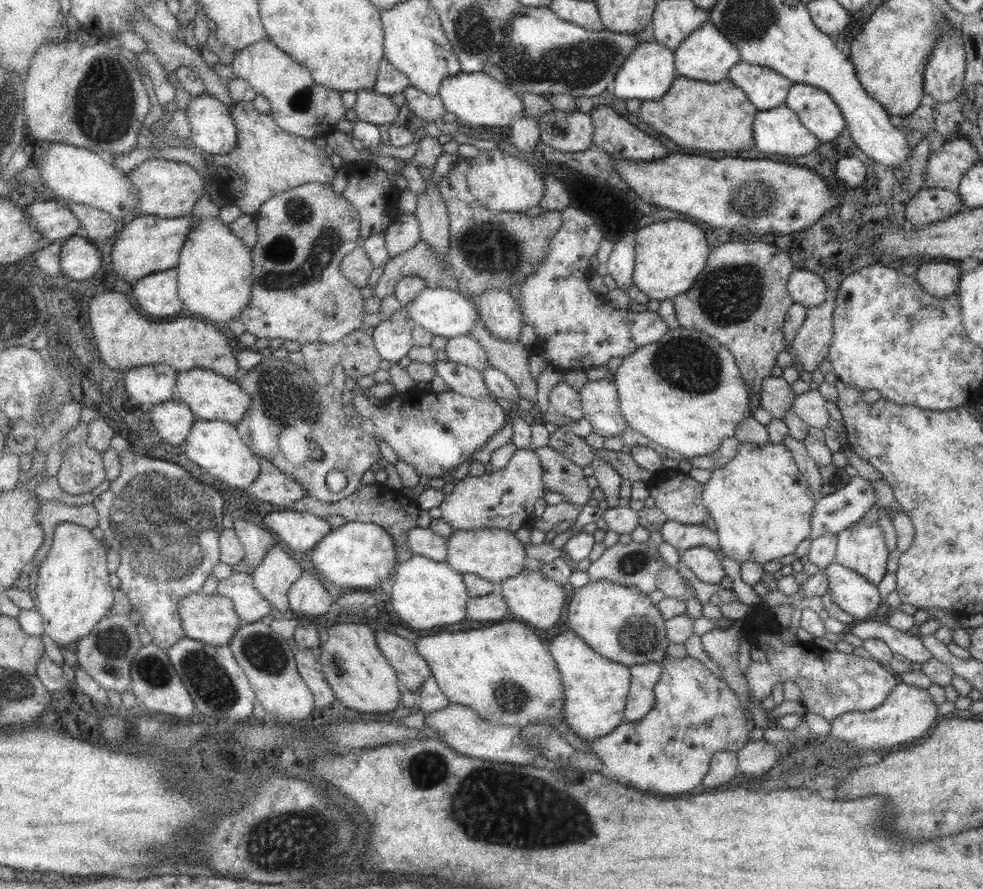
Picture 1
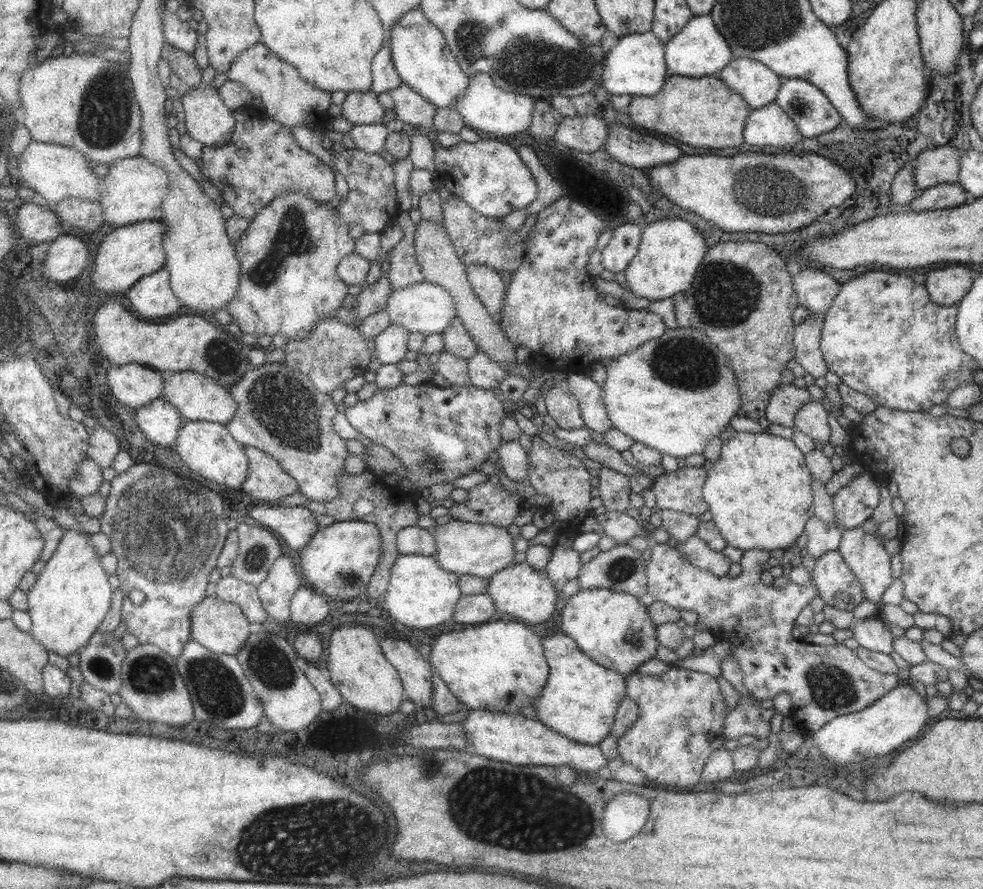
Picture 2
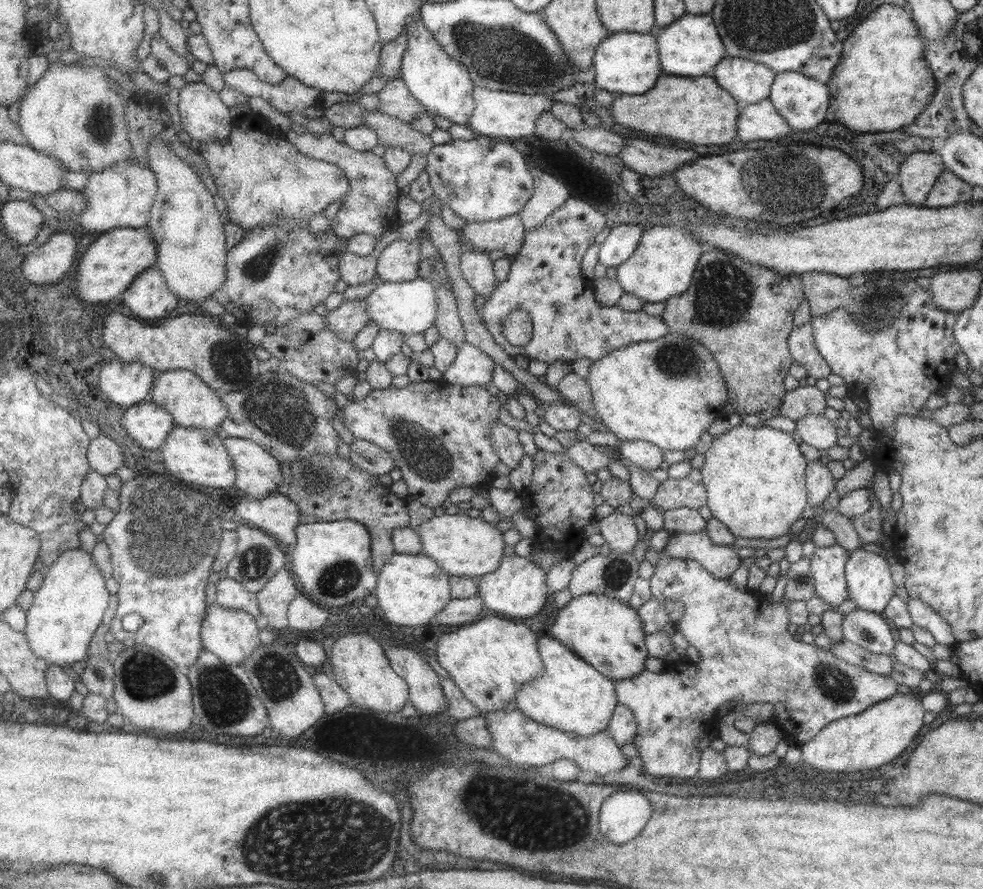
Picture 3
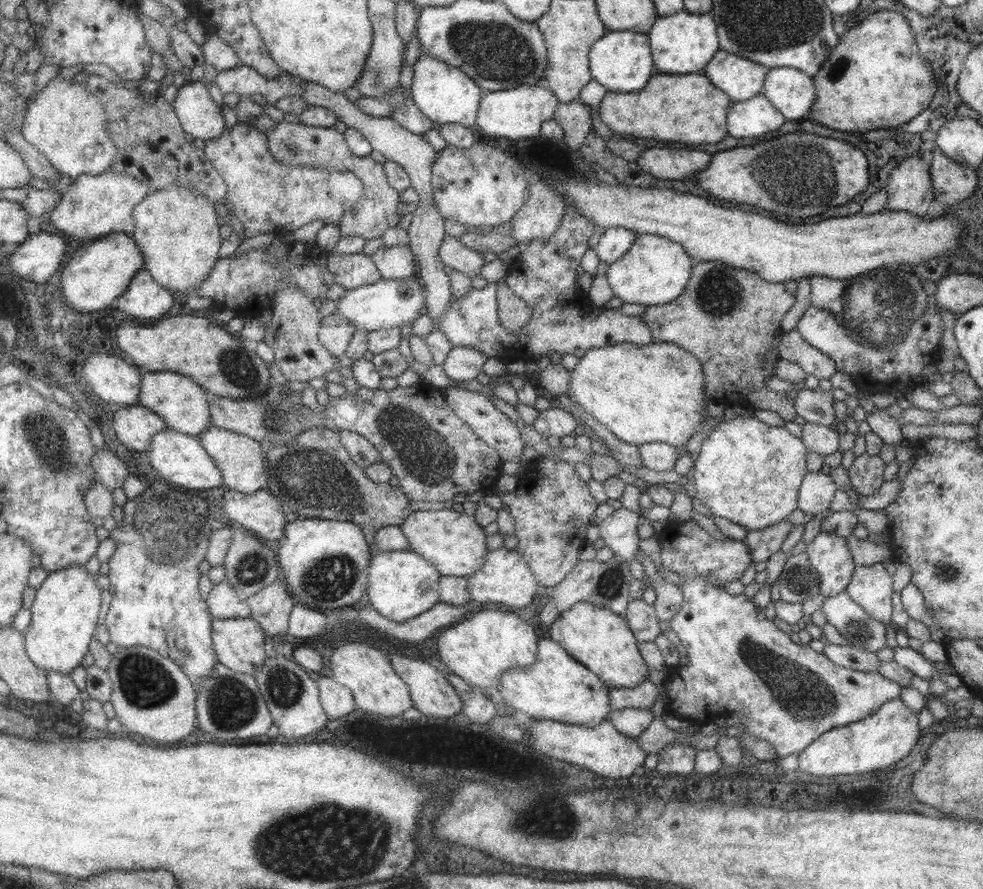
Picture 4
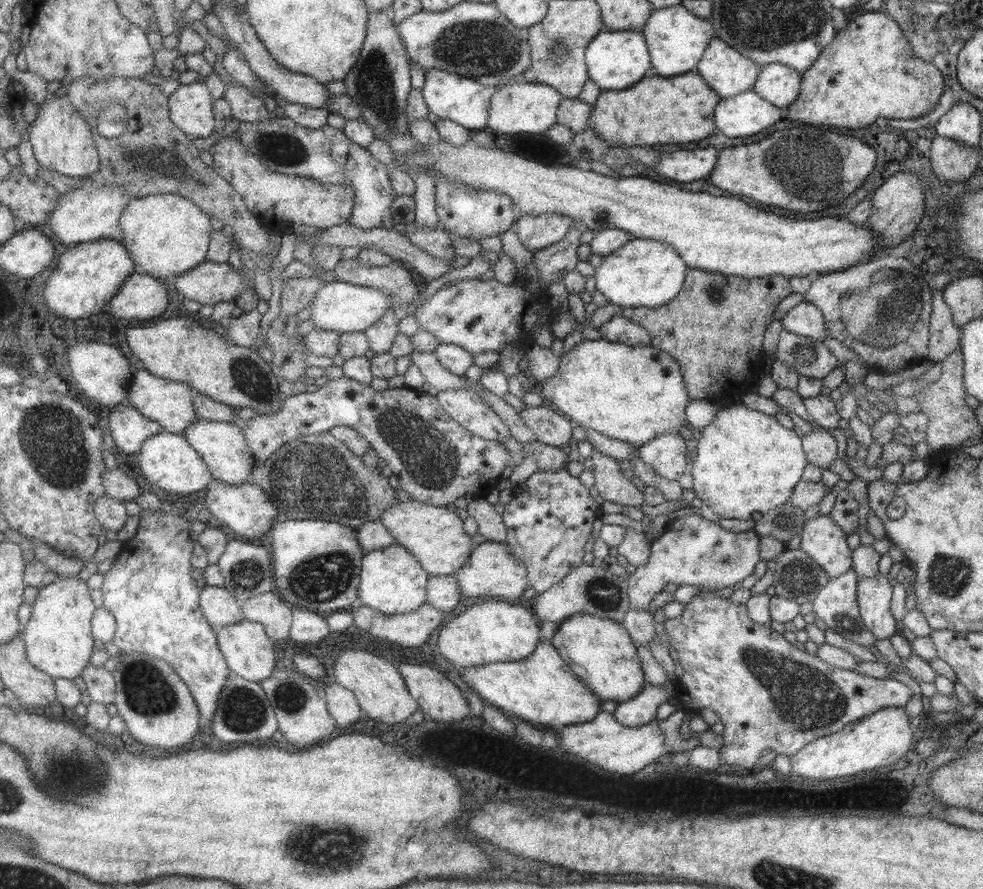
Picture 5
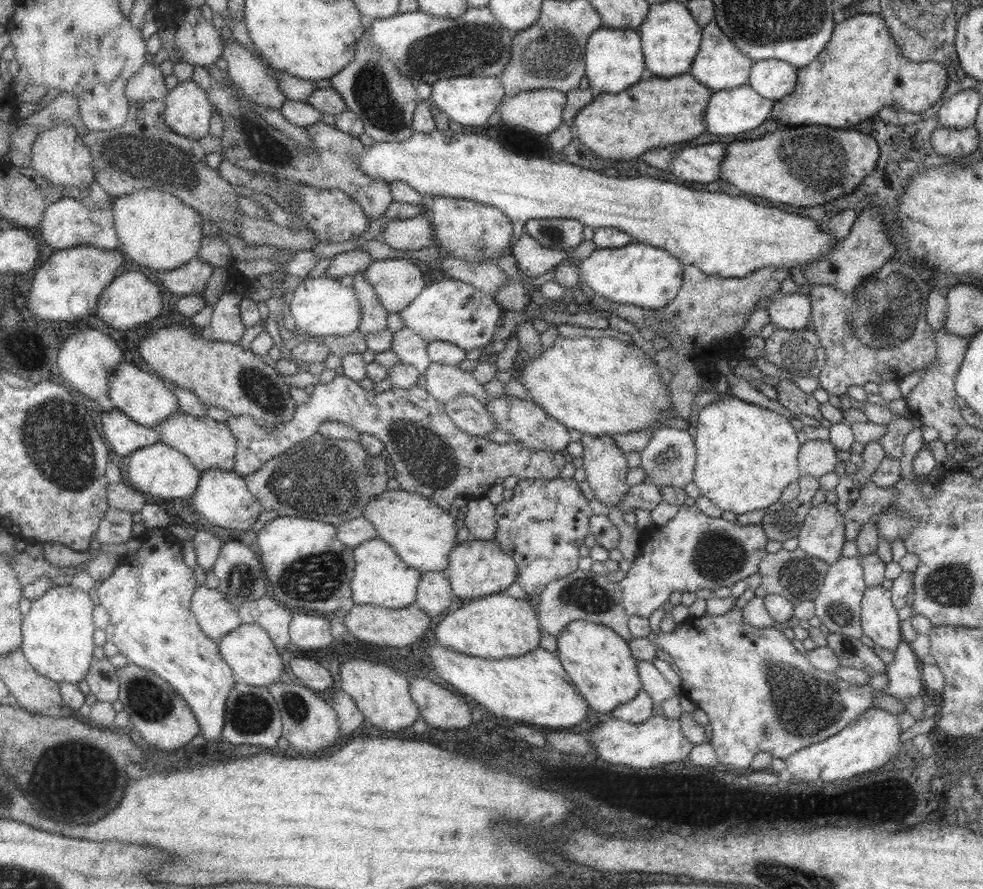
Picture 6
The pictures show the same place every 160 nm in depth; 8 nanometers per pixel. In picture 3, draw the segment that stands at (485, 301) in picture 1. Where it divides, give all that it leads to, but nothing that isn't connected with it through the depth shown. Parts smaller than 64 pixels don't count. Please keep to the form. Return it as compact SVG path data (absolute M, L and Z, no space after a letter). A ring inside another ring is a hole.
M461 251L459 255L460 272L475 295L484 298L495 291L497 280L493 275L493 262L483 251Z

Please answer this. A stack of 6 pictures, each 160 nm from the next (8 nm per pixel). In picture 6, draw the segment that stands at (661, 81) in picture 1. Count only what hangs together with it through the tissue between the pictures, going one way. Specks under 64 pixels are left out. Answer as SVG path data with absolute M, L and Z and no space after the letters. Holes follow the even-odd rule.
M601 26L588 36L584 50L584 74L595 92L617 94L646 75L639 33L630 29Z

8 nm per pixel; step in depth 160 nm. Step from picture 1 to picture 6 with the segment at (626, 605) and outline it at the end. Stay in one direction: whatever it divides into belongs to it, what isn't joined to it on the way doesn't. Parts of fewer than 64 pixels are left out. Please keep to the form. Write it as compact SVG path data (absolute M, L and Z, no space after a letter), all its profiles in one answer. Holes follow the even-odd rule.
M582 620L568 622L556 636L555 653L569 680L591 710L601 714L611 712L640 691L641 679L628 641L606 626Z

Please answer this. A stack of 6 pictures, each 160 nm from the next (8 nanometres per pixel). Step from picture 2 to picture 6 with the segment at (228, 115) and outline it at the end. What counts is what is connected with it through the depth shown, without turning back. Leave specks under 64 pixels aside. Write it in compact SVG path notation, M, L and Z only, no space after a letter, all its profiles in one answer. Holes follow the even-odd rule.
M191 79L178 81L178 83L164 96L165 101L165 122L176 131L177 134L184 135L190 140L199 140L207 136L209 132L209 119L212 115L213 106L208 101L207 92L198 87Z

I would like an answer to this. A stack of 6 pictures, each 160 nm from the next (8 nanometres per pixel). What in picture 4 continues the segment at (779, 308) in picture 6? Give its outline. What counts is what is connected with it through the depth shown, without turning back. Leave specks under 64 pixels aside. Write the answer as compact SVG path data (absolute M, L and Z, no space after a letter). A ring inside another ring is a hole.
M927 305L925 312L919 318L915 318L915 322L908 328L906 335L891 348L865 346L860 342L853 342L853 339L845 334L845 329L833 318L833 314L815 307L809 307L801 315L795 329L809 346L828 356L836 365L838 372L850 375L858 391L863 391L865 395L878 391L882 391L885 395L891 393L898 400L899 393L906 395L920 386L915 377L922 377L923 366L935 365L938 362L943 349L941 346L942 319L935 306Z

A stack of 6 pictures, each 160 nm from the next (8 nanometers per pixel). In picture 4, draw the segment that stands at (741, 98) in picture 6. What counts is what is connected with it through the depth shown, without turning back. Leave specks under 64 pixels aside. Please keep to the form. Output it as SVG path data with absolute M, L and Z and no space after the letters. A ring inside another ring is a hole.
M757 94L749 100L735 102L731 101L726 114L727 134L733 138L753 138L767 132L777 130L784 122L784 116L763 96Z

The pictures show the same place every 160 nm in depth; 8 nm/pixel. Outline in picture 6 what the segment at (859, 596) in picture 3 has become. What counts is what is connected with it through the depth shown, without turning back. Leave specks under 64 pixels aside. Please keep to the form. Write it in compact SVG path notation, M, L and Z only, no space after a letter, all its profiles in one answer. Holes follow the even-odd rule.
M881 585L866 587L860 600L860 625L863 636L870 638L876 646L894 652L897 643L903 639L899 631L899 621L897 609L890 599L890 590L885 590Z

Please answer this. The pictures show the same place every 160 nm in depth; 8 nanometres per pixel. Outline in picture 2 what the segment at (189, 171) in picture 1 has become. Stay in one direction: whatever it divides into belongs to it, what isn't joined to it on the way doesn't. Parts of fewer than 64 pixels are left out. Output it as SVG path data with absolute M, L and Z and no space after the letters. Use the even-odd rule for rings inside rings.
M142 155L117 161L107 176L104 176L104 191L101 204L105 209L106 222L113 227L124 227L143 221L157 221L164 216L161 205L168 196L168 174L162 166L149 162Z

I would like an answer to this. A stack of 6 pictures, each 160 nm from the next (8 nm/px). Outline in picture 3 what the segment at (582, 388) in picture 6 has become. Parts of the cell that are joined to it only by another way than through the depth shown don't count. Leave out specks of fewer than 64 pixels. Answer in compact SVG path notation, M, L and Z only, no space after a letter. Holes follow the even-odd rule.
M668 331L665 336L661 336L657 340L634 342L621 348L615 349L613 352L608 352L603 358L593 360L588 368L588 374L585 380L585 386L589 388L589 394L592 395L592 405L598 412L598 418L608 428L610 432L613 432L615 436L621 441L647 441L663 450L663 452L669 452L673 450L687 450L687 448L694 448L695 444L699 442L701 434L705 432L718 417L721 412L722 406L727 403L727 390L725 390L725 380L721 378L721 372L719 372L719 365L715 362L715 358L710 354L709 350L700 342L686 337L681 333L673 333Z

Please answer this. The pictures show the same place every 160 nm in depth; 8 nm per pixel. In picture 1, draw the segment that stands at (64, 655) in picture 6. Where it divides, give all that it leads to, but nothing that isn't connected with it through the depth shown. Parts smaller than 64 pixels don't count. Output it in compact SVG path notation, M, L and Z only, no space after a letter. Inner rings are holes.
M64 522L52 532L54 543L48 556L41 562L38 569L37 598L39 600L39 613L43 617L45 635L49 636L58 646L67 646L71 642L77 643L79 639L92 633L100 624L101 619L108 617L113 604L115 604L115 589L111 586L111 571L107 566L108 548L104 541L97 540L95 534L77 523Z

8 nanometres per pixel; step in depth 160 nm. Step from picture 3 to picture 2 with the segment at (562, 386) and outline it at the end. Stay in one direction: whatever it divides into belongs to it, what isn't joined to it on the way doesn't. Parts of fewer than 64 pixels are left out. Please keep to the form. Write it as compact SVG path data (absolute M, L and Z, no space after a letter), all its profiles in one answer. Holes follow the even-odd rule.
M567 373L562 385L578 400L580 417L585 427L599 434L611 430L612 424L605 410L599 384L584 374Z

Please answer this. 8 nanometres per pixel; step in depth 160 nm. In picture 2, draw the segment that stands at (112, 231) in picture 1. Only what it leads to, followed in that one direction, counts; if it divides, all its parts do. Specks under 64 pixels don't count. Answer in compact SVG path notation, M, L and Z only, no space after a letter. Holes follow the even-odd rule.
M67 197L54 205L56 213L65 222L70 222L79 230L97 232L106 223L105 209L101 202Z

